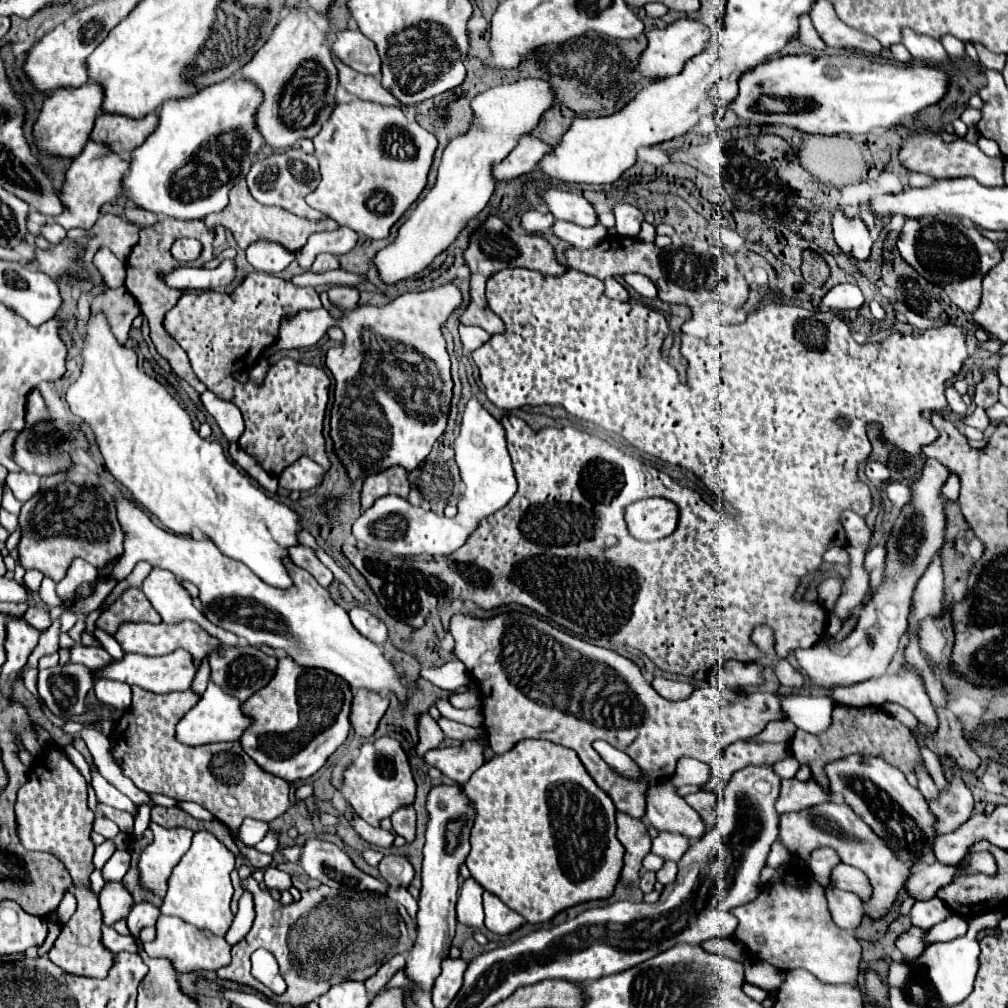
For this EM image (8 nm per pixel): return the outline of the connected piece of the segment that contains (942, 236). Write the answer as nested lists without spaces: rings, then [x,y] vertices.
[[[918,218],[906,220],[904,230],[896,242],[900,256],[928,282],[942,286],[948,298],[962,310],[974,312],[980,304],[982,276],[1000,262],[1000,248],[982,236],[974,224],[956,218]]]

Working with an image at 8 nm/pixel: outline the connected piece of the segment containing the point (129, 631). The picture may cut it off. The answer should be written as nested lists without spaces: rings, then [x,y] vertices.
[[[180,622],[174,626],[166,626],[166,624],[126,624],[122,626],[122,630],[118,630],[118,634],[114,636],[118,640],[118,644],[124,648],[124,652],[138,652],[138,654],[146,654],[146,656],[158,656],[158,654],[168,654],[172,650],[182,648],[186,652],[190,652],[194,664],[202,664],[202,660],[214,650],[214,648],[222,648],[222,642],[214,636],[210,636],[206,630],[202,630],[196,622]]]

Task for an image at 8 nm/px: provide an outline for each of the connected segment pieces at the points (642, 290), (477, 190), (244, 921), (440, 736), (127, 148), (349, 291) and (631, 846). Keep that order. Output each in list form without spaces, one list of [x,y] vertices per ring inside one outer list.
[[[624,276],[624,280],[644,298],[656,298],[656,286],[646,276]]]
[[[518,80],[490,88],[474,98],[474,126],[468,134],[454,138],[446,146],[436,186],[418,202],[410,218],[398,228],[396,240],[374,256],[378,276],[386,286],[422,272],[438,254],[456,242],[458,234],[468,226],[468,220],[482,212],[494,192],[496,182],[490,174],[492,164],[510,154],[518,140],[538,124],[540,114],[552,106],[552,100],[552,86],[544,80]]]
[[[244,890],[240,902],[238,902],[238,914],[234,916],[234,922],[230,926],[230,930],[226,932],[226,942],[228,944],[234,944],[238,940],[244,938],[244,934],[252,928],[252,922],[254,922],[254,900],[252,900],[252,894],[248,890]]]
[[[422,714],[420,716],[420,720],[418,720],[418,734],[420,734],[420,742],[416,746],[416,752],[418,752],[420,758],[428,750],[438,748],[444,742],[444,738],[446,738],[444,732],[442,732],[442,728],[438,726],[438,722],[430,714]]]
[[[100,114],[96,116],[90,140],[106,144],[114,154],[122,156],[138,148],[154,132],[156,122],[156,114],[150,114],[142,120],[132,120],[116,114]]]
[[[332,286],[328,290],[330,302],[340,310],[350,310],[358,304],[358,290],[350,286]]]
[[[616,812],[616,822],[618,822],[618,840],[626,848],[620,882],[624,886],[630,886],[640,880],[642,858],[650,852],[650,836],[640,820],[634,820],[626,814]]]

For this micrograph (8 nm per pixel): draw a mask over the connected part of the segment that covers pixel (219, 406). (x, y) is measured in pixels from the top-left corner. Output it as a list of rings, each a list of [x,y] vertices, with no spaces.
[[[206,390],[200,396],[200,400],[202,400],[206,412],[218,422],[224,438],[228,442],[238,442],[238,438],[244,432],[244,420],[242,420],[242,414],[240,414],[238,406],[234,406],[228,400],[222,400],[222,398],[214,396],[210,390]]]

